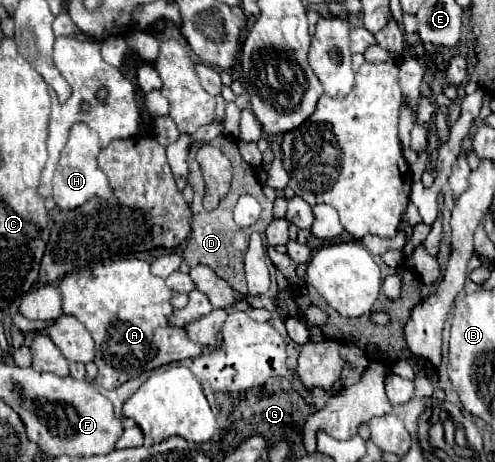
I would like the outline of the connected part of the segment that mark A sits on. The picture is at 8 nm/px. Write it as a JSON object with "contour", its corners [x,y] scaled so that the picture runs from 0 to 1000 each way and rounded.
{"contour":[[[246,558],[212,569],[198,569],[188,580],[172,580],[162,587],[147,587],[147,593],[135,593],[123,615],[119,615],[123,641],[127,641],[127,680],[143,680],[160,688],[172,710],[184,719],[192,736],[192,788],[200,797],[192,831],[228,844],[244,835],[248,827],[301,805],[309,797],[362,784],[374,775],[394,775],[414,762],[418,749],[390,740],[378,727],[374,710],[354,710],[341,701],[349,684],[349,662],[345,662],[345,641],[349,628],[333,619],[333,606],[313,597],[305,589],[301,567],[281,558]]]}

